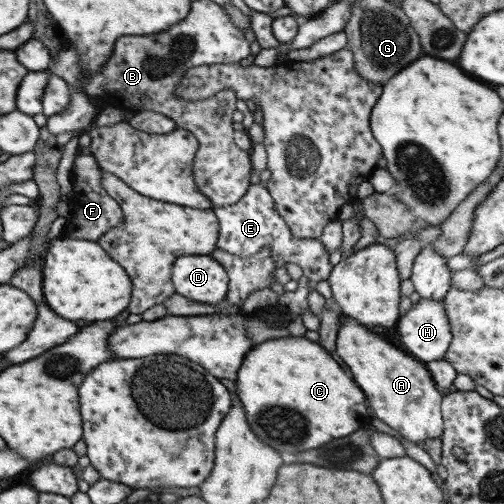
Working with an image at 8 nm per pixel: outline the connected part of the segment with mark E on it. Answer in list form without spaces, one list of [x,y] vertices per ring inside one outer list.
[[[264,183],[251,184],[236,204],[214,206],[212,212],[218,218],[219,224],[218,249],[246,258],[268,248],[274,262],[298,264],[303,270],[303,276],[308,277],[312,284],[327,280],[330,276],[333,265],[325,246],[319,239],[302,240],[292,234],[288,224],[278,215],[275,200]]]

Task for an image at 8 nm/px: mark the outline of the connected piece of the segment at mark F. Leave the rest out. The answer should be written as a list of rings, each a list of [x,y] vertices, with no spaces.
[[[93,155],[76,156],[71,168],[71,178],[75,193],[67,200],[67,203],[71,206],[72,214],[70,218],[67,218],[67,228],[60,234],[60,237],[97,242],[111,228],[124,223],[121,206],[102,188],[101,168]]]

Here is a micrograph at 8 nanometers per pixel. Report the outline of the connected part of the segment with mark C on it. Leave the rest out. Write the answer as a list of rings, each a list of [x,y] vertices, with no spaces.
[[[288,335],[288,338],[274,338],[258,346],[254,345],[237,372],[237,388],[248,424],[250,428],[254,428],[252,432],[276,452],[298,454],[324,446],[334,438],[342,438],[356,432],[368,420],[364,392],[322,346],[306,338],[292,338]]]

